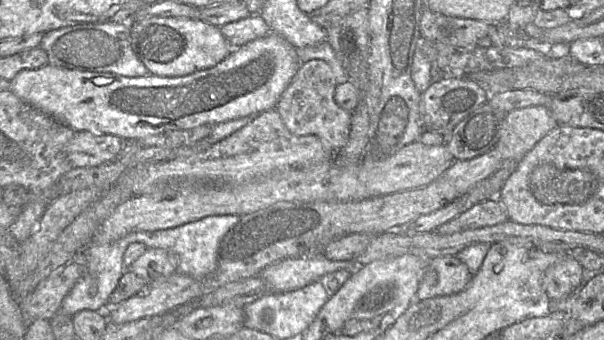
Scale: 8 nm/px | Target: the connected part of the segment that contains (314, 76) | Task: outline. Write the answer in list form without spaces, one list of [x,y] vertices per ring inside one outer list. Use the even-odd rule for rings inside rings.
[[[314,59],[303,63],[276,105],[289,131],[298,136],[316,135],[330,150],[341,150],[350,136],[352,113],[335,102],[337,85],[331,66],[324,60]]]

